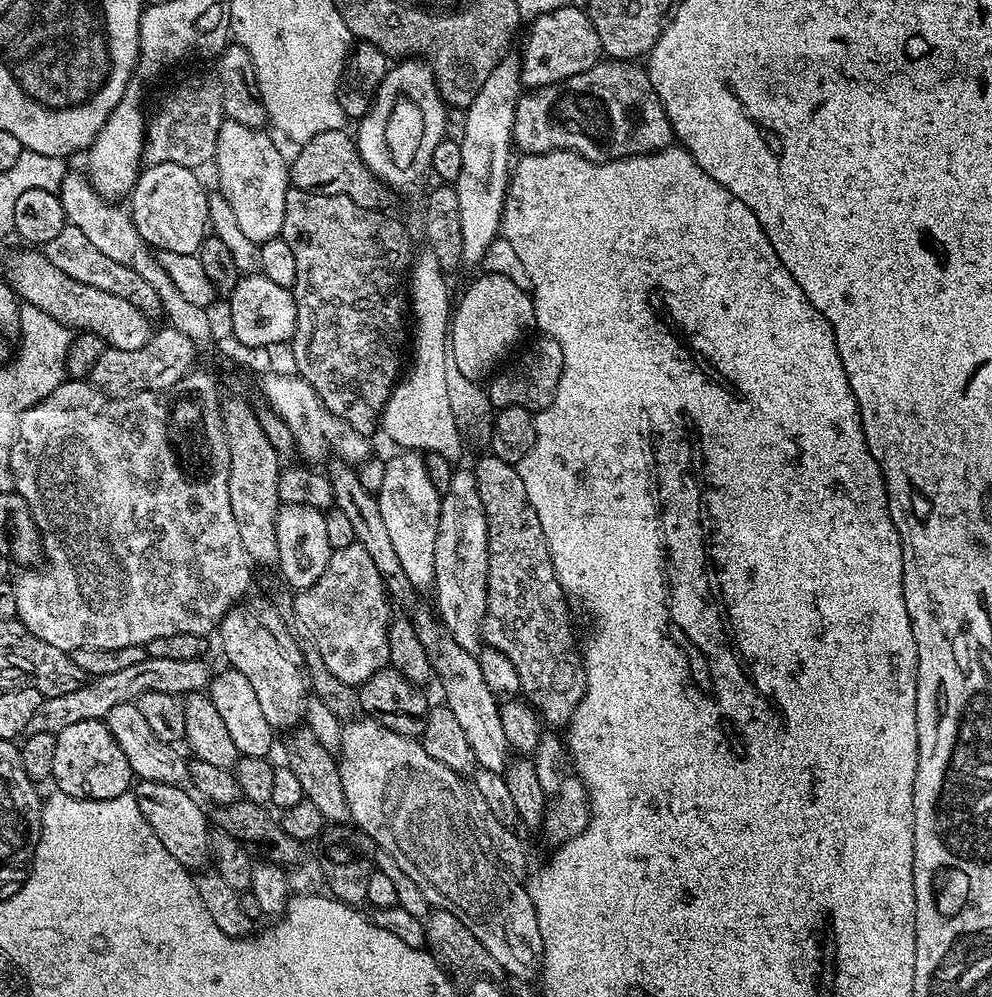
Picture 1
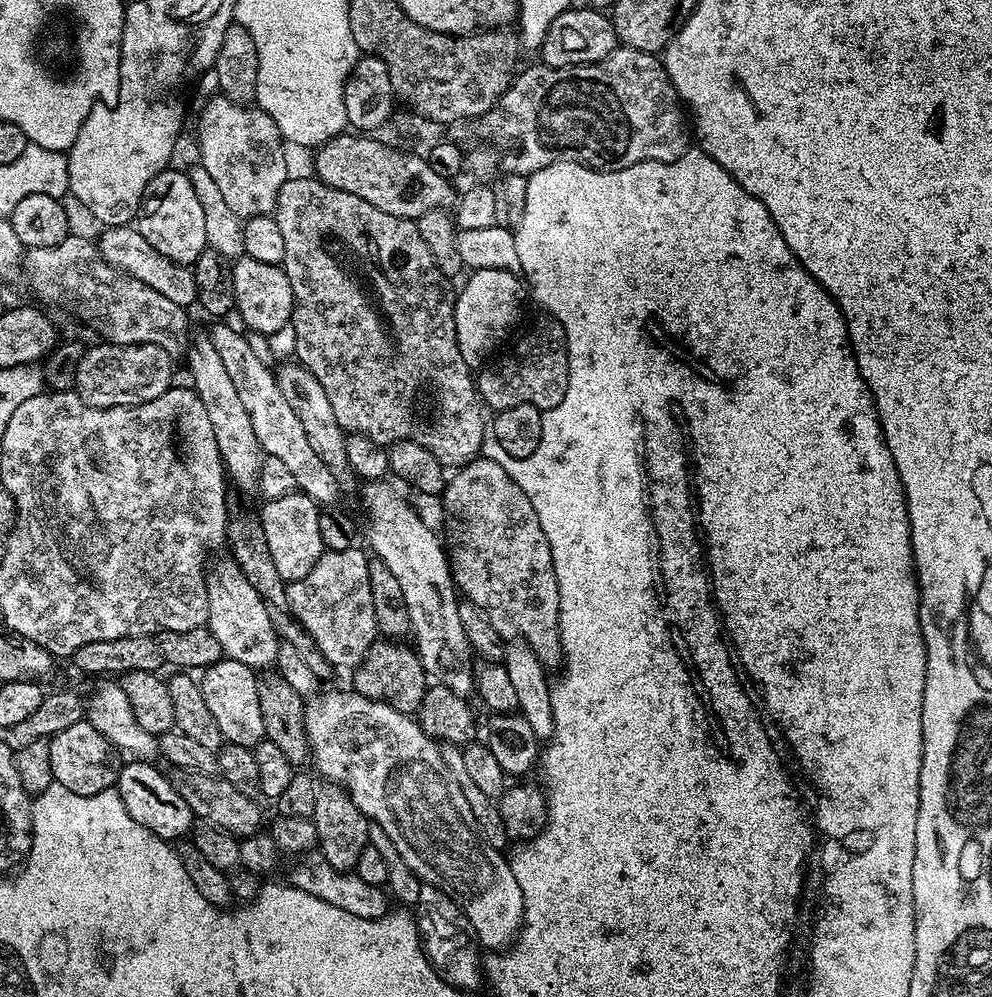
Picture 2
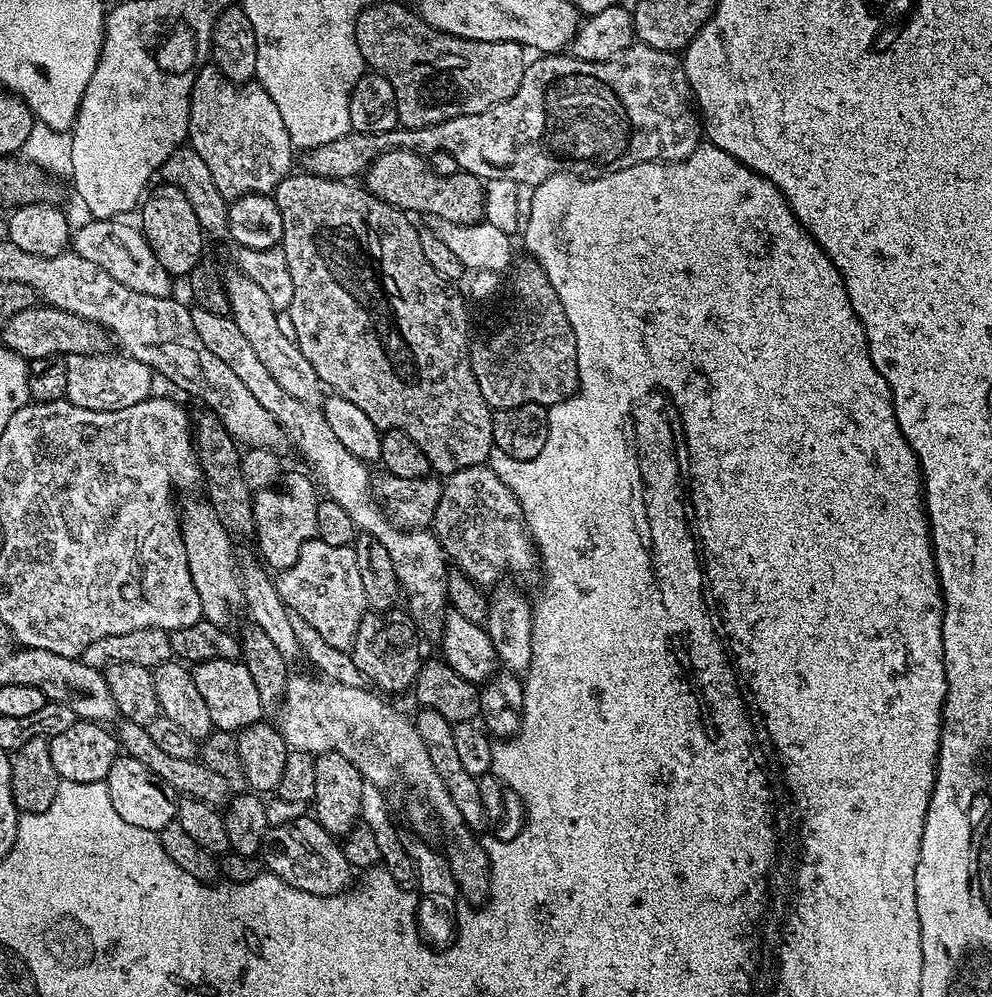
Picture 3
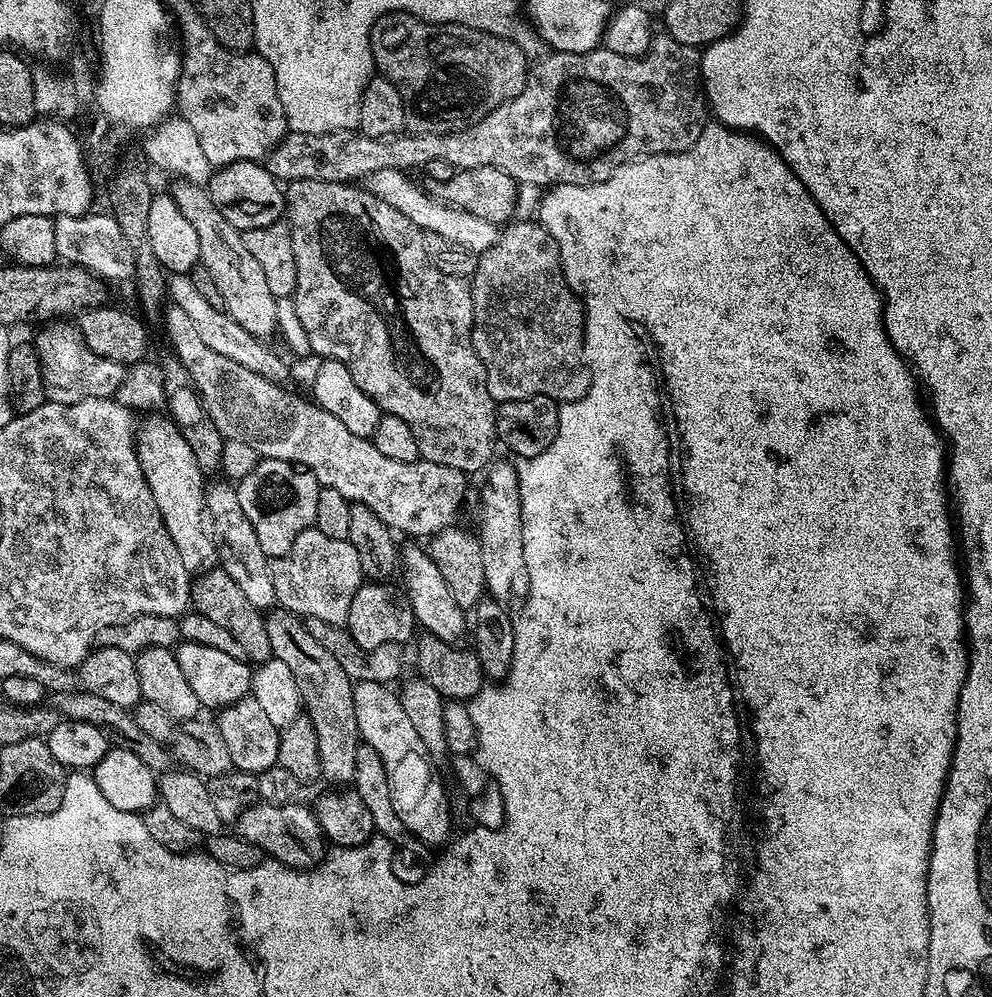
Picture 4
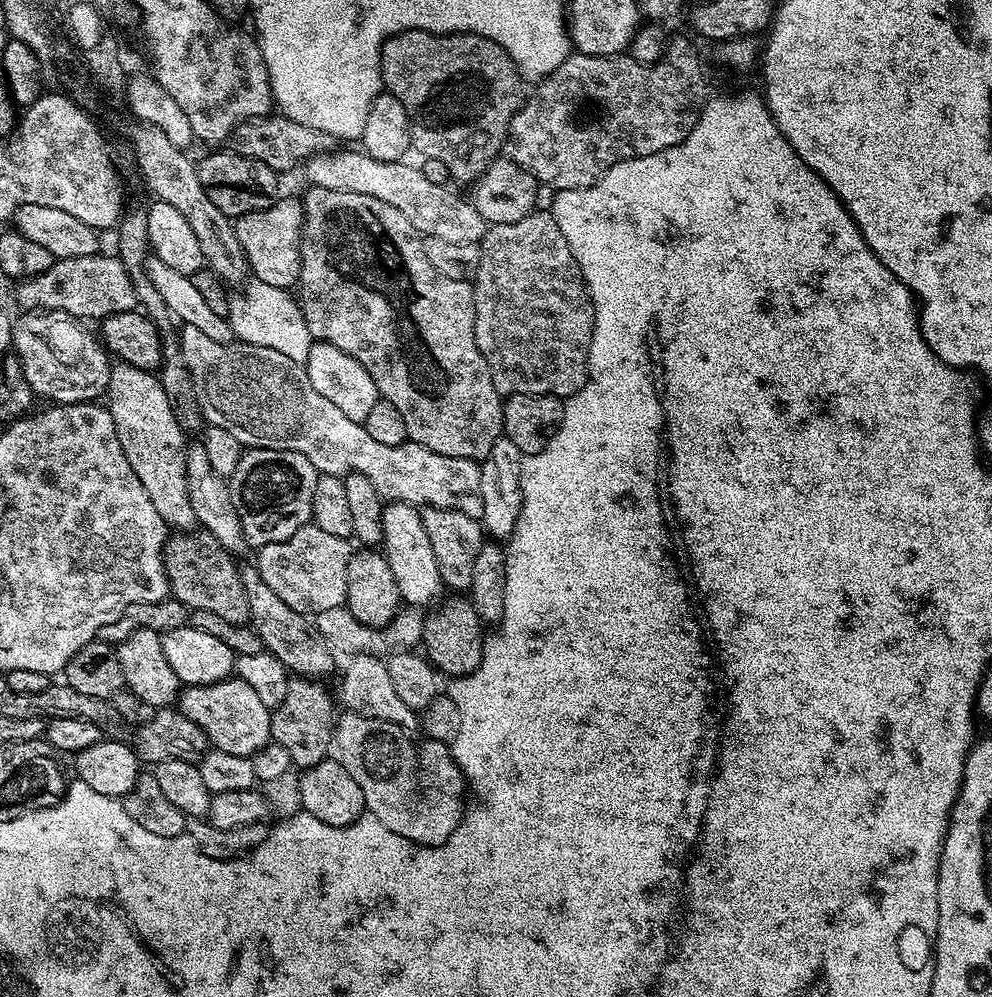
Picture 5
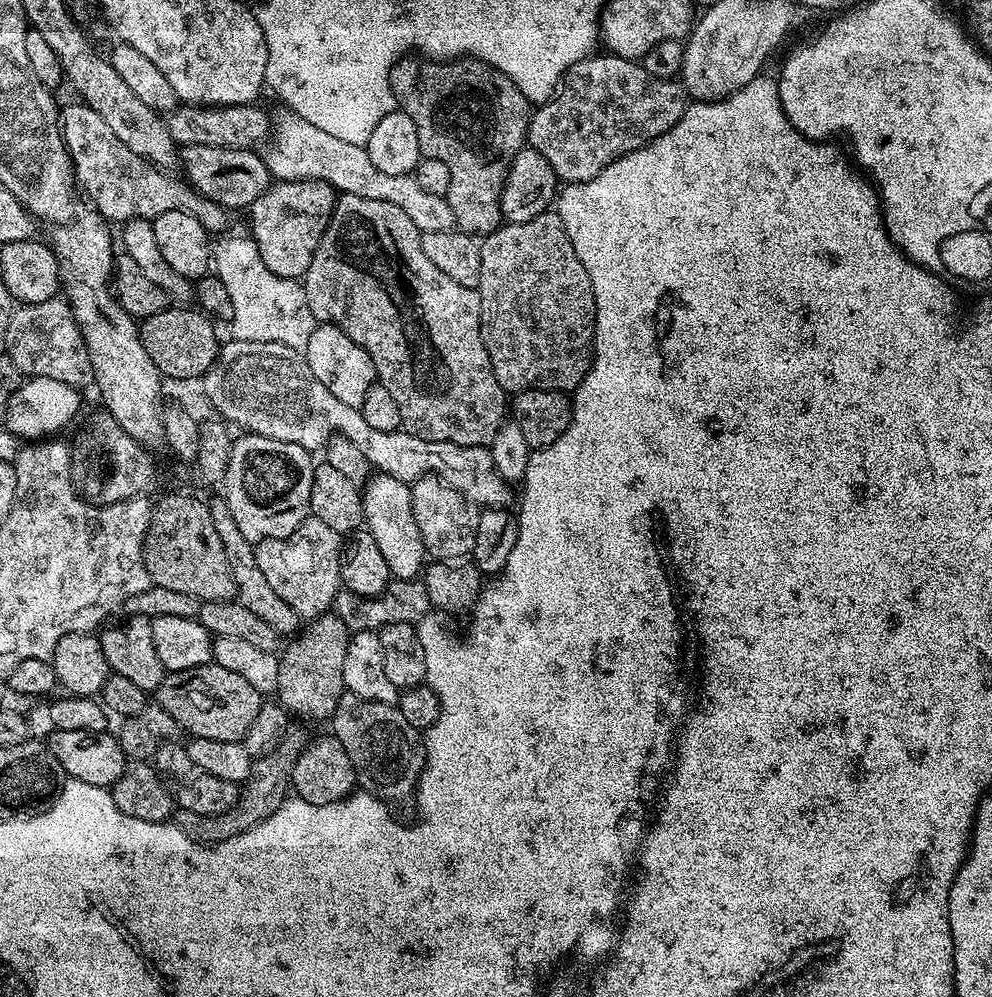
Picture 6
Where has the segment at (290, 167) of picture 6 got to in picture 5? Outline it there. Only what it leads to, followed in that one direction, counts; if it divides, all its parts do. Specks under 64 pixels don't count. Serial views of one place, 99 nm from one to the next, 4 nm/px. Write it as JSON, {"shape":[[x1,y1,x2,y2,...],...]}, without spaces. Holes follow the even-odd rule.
{"shape":[[329,150,319,152,304,161,302,173,309,185,326,190,346,190,350,194,370,194,370,198,382,198,394,210,402,210,402,215,410,218,421,237,433,236,446,242,459,244,479,244,484,238,486,225,482,214,472,205,471,199,451,192,448,184,429,182,426,174,415,163,378,162,378,158,370,158,363,150,356,152,336,152]]}

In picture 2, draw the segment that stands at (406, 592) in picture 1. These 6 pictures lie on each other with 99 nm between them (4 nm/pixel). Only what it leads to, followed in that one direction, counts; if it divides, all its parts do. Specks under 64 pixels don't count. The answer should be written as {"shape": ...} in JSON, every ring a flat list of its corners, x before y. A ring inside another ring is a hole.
{"shape":[[291,362,275,369,278,390,282,390,282,398,290,402,290,410,298,414,298,422,302,422,302,430,306,430,306,438,310,442,314,454,322,458,322,462,334,474,339,485,344,486,354,478,354,473,346,458,346,433,344,427,334,418,334,406,330,398,326,398,326,390,322,390,322,382,310,374,310,370,302,363]]}

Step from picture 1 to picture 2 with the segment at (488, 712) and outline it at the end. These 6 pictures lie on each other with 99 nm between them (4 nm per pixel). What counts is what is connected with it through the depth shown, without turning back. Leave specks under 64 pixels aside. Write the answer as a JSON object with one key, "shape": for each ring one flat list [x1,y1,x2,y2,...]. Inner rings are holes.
{"shape":[[370,480,364,487,364,508,368,511,368,544,372,547,371,555,390,566,390,574,398,578,402,586,402,598,406,598,406,610,410,610,410,636,414,641,416,652,424,671,437,685,454,690,454,694,468,698,476,687,474,675,474,653,466,638,466,630,462,630,462,618,458,618,458,589,453,581,450,560,446,548,440,545,432,528,406,504,384,480]]}

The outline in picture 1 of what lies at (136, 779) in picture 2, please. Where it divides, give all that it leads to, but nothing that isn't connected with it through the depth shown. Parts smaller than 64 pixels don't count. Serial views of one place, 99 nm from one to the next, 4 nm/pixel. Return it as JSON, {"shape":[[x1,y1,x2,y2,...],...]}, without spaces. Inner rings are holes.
{"shape":[[140,780,135,785,134,795,146,822,150,822,150,830,154,830,154,834,158,834,158,842,162,842,162,846,166,846,166,850,170,850,170,854,174,854,174,858,178,858,182,867,189,870,200,870,210,860,208,850,210,816,209,813,207,816,200,809,201,801,191,791,188,791,189,793,182,791,184,790,178,784]]}

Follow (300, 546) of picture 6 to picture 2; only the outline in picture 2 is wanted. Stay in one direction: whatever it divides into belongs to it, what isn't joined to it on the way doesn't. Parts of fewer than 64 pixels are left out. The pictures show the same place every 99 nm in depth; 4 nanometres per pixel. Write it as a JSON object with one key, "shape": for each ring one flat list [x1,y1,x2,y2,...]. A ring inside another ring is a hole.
{"shape":[[353,546,346,550,325,551,314,562,314,570,306,578,298,578,287,585,287,611,314,638,318,650,332,664,333,669,355,670,378,639,374,601,370,595,369,557]]}

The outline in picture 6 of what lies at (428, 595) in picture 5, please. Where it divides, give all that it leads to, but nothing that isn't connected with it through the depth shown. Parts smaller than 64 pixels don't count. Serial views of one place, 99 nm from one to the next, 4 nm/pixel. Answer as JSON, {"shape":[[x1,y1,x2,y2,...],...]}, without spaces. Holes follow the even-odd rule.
{"shape":[[376,472,369,476,368,483,363,485,364,522,363,527,378,542,378,550,382,550,382,558,386,558,389,573,398,580,414,580,421,575,426,564,426,553,422,534,418,534,418,522,414,522,412,509,412,490,407,480,399,480,385,472]]}

